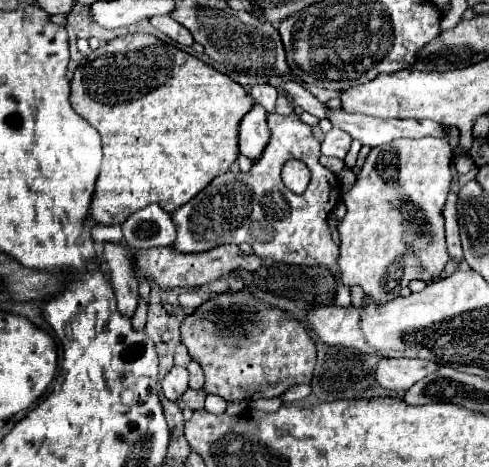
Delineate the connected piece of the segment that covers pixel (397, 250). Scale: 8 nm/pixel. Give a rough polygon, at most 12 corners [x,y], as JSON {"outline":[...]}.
{"outline":[[443,139],[371,149],[337,265],[377,303],[443,275]]}

